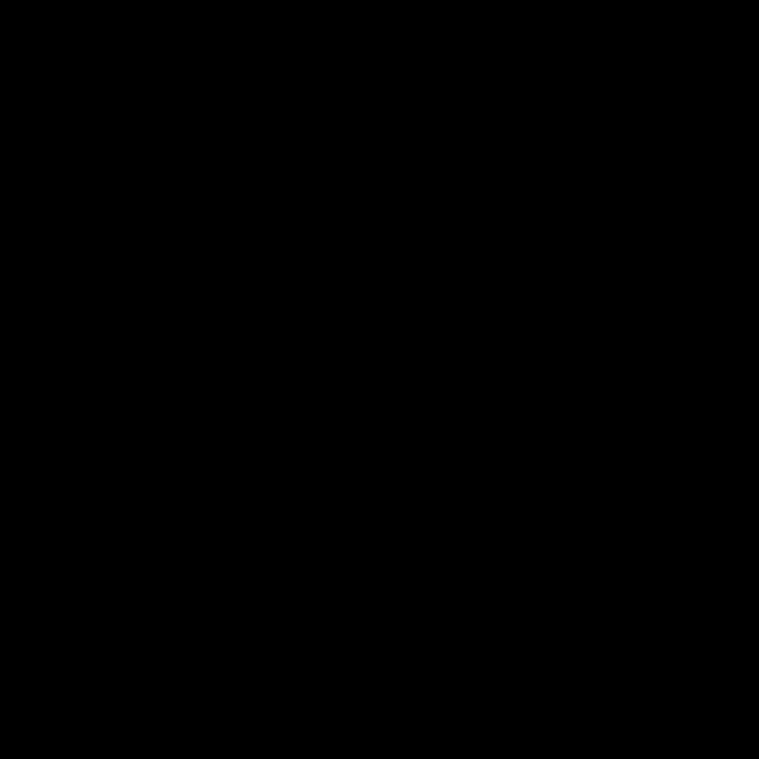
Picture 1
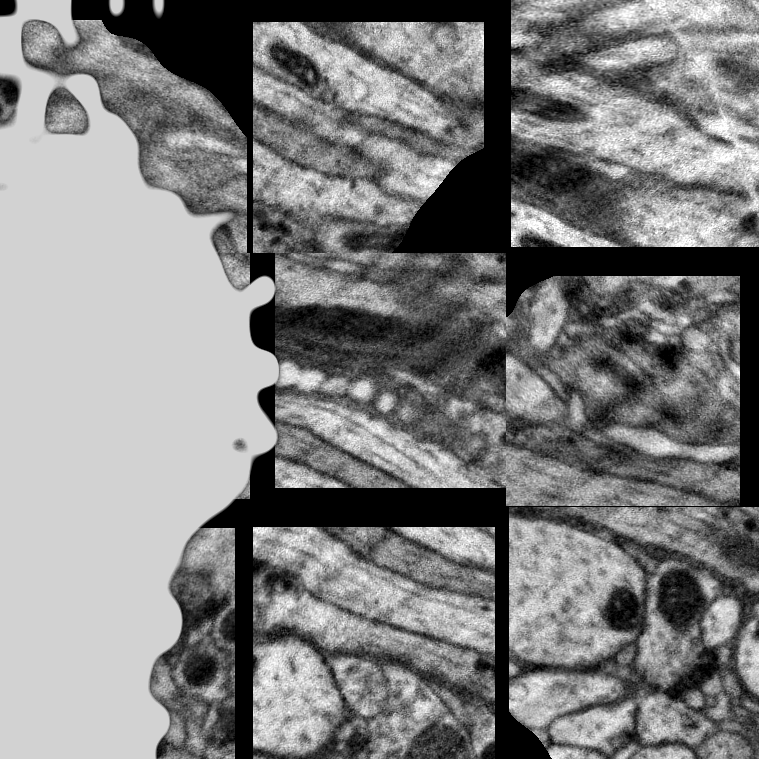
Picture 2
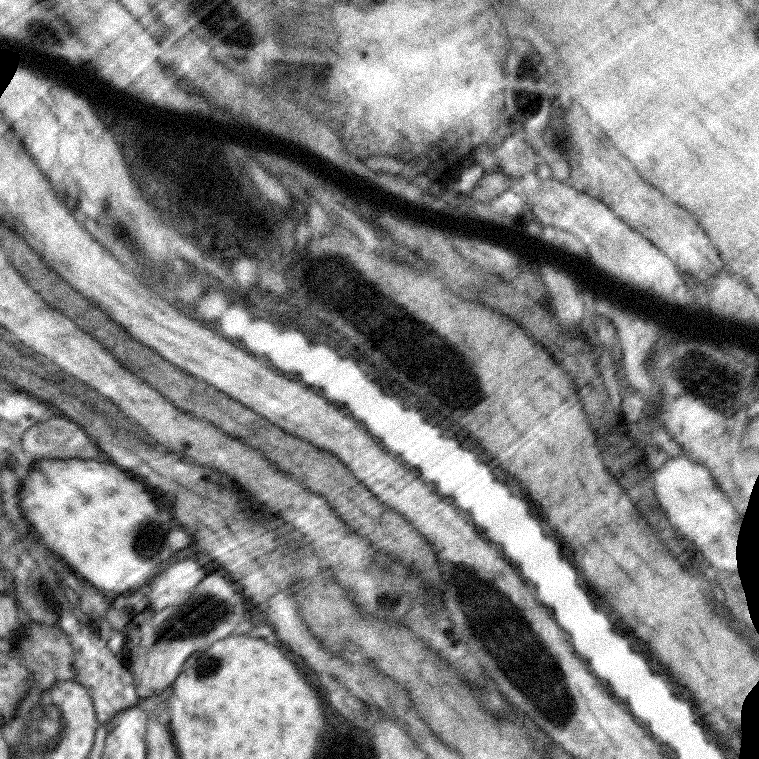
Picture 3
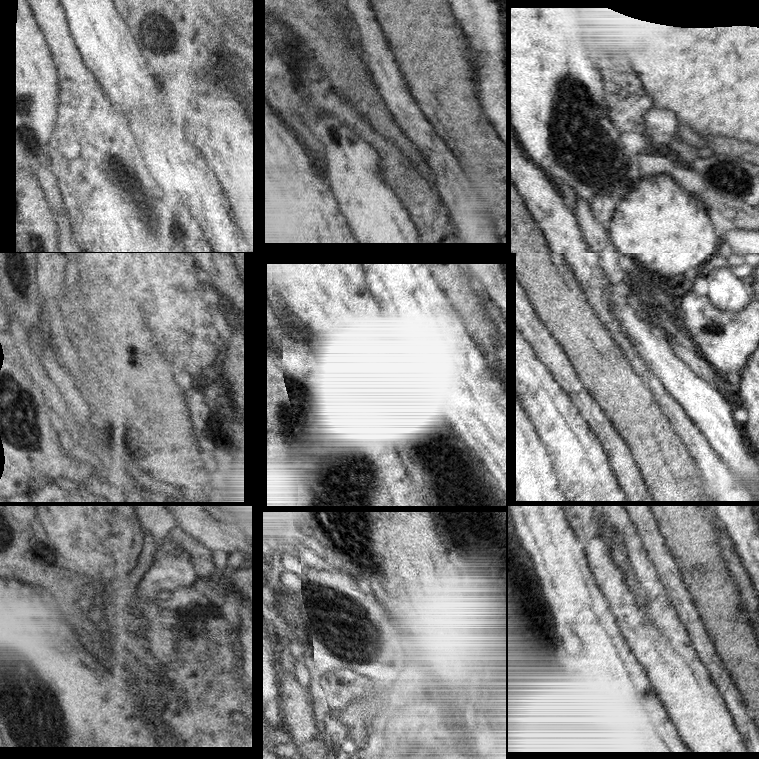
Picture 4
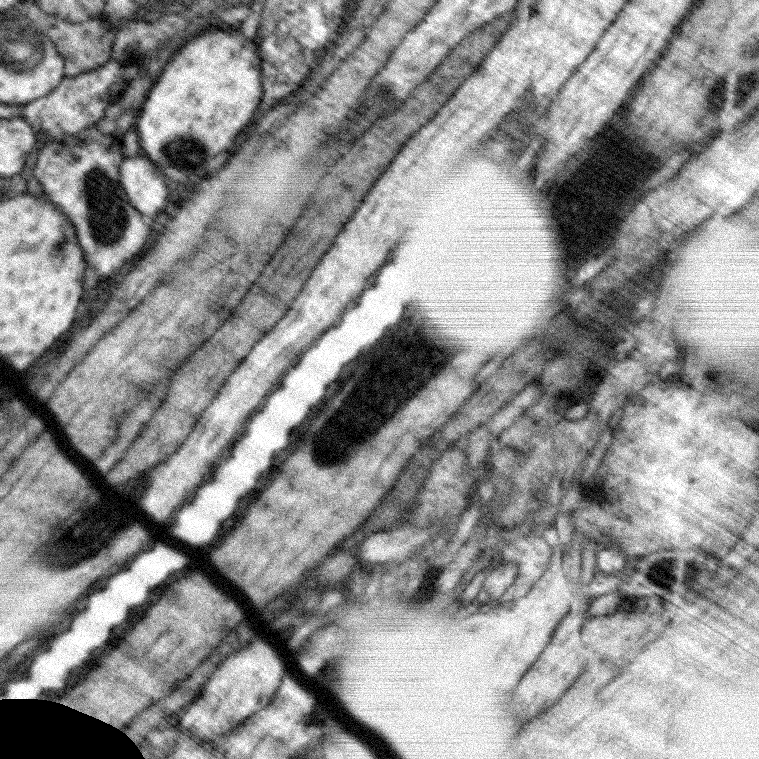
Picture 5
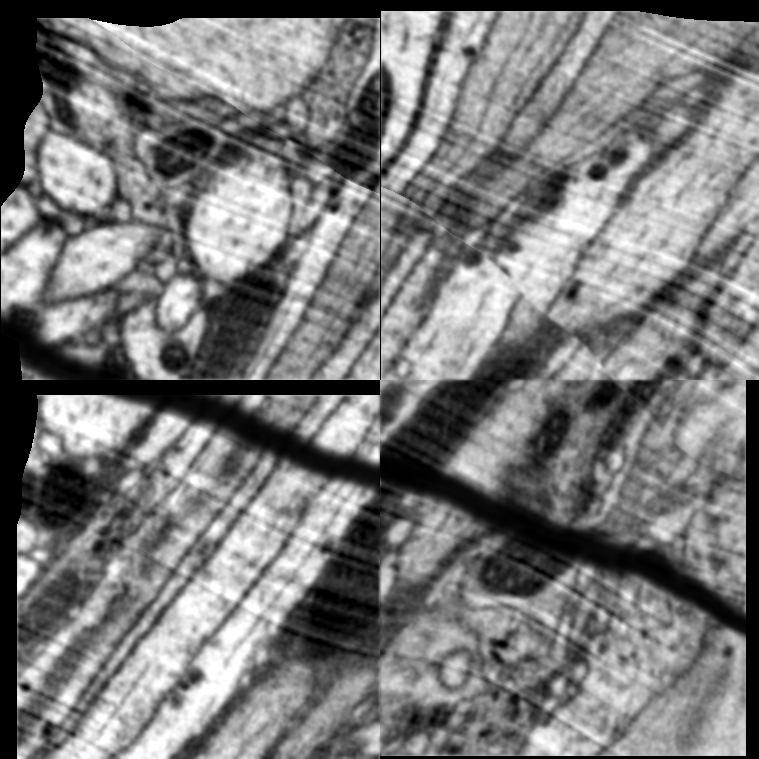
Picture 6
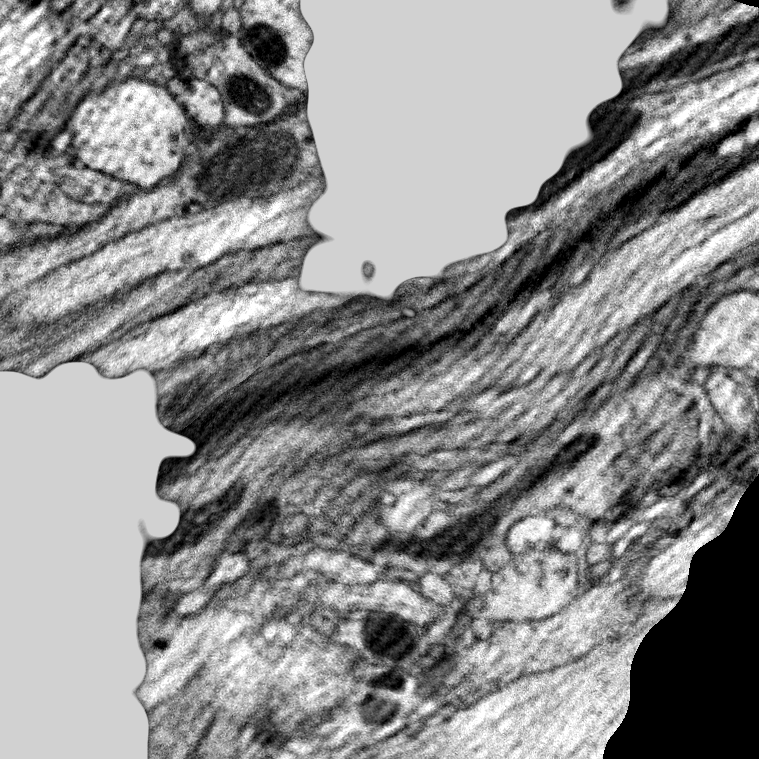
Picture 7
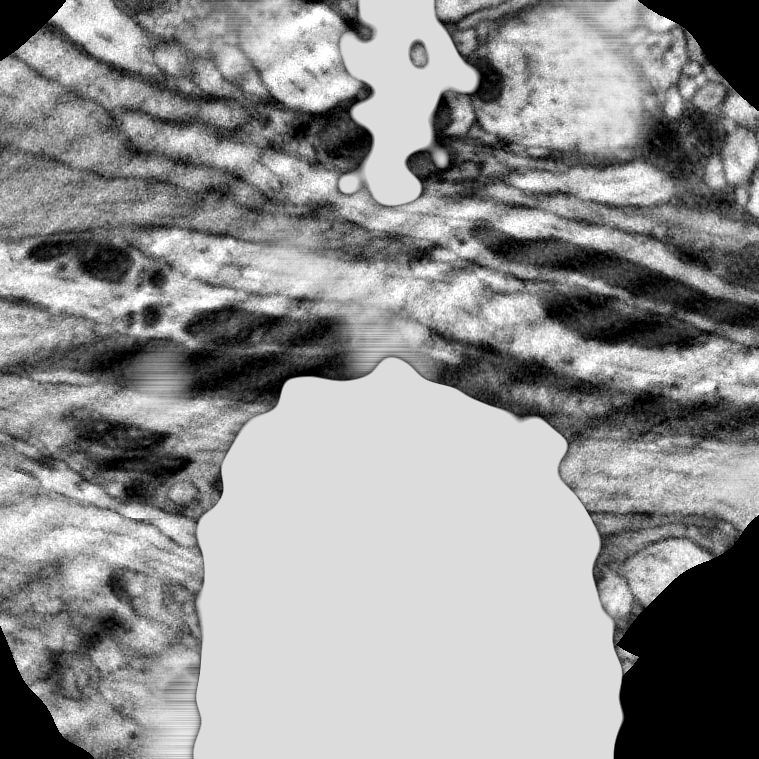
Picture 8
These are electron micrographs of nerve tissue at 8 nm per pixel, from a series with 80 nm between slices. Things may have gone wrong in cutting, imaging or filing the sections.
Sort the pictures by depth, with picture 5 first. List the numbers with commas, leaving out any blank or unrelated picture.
5, 3, 2, 7, 8, 6, 4

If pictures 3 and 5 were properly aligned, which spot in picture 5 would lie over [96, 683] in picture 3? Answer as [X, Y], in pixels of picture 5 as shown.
[62, 106]

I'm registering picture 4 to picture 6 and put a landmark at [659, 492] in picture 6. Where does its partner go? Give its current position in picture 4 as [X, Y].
[159, 489]

